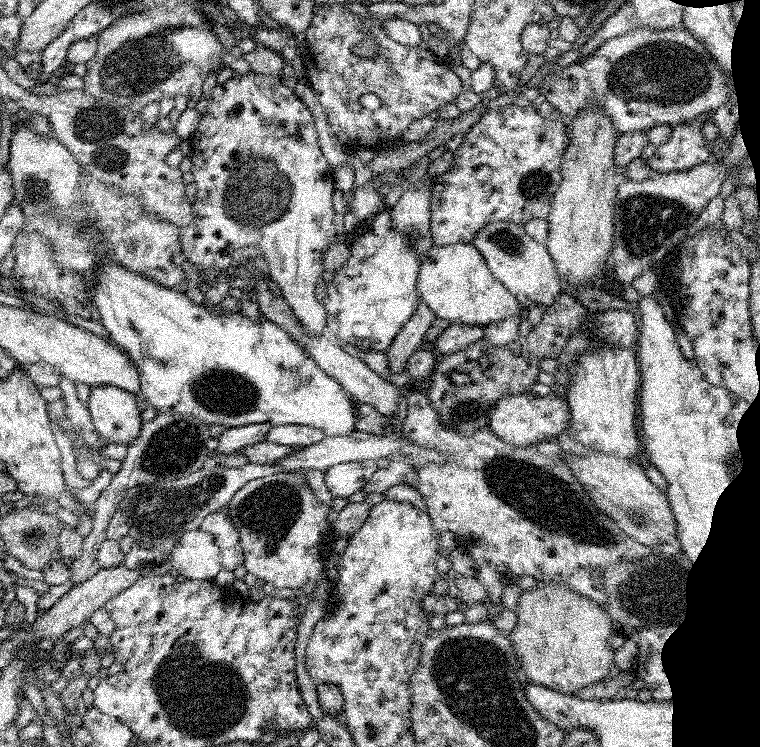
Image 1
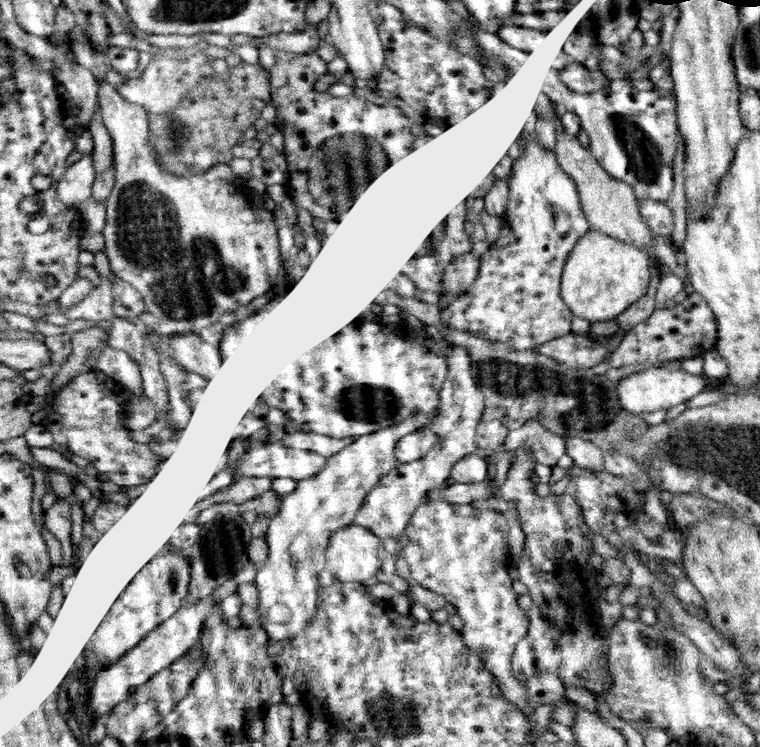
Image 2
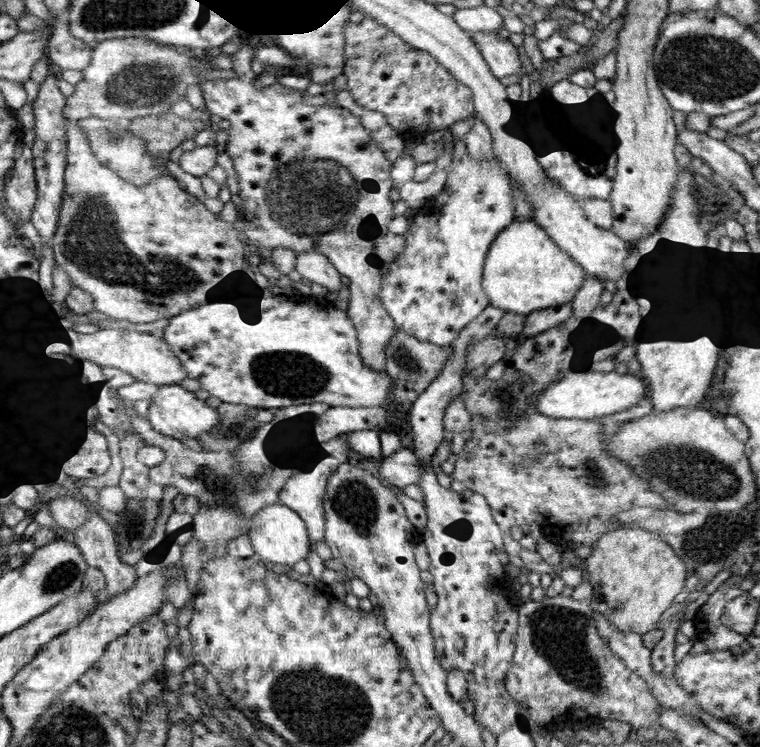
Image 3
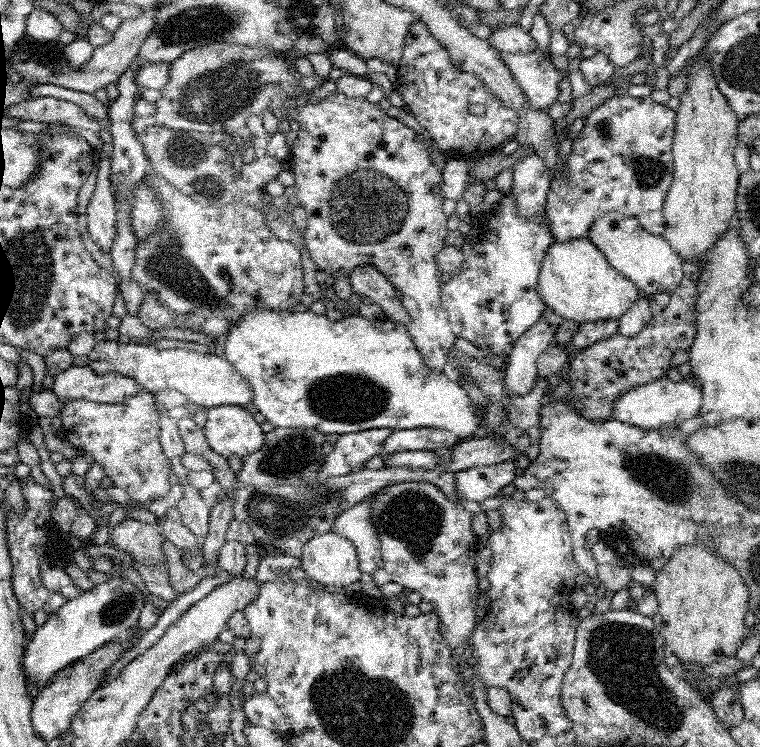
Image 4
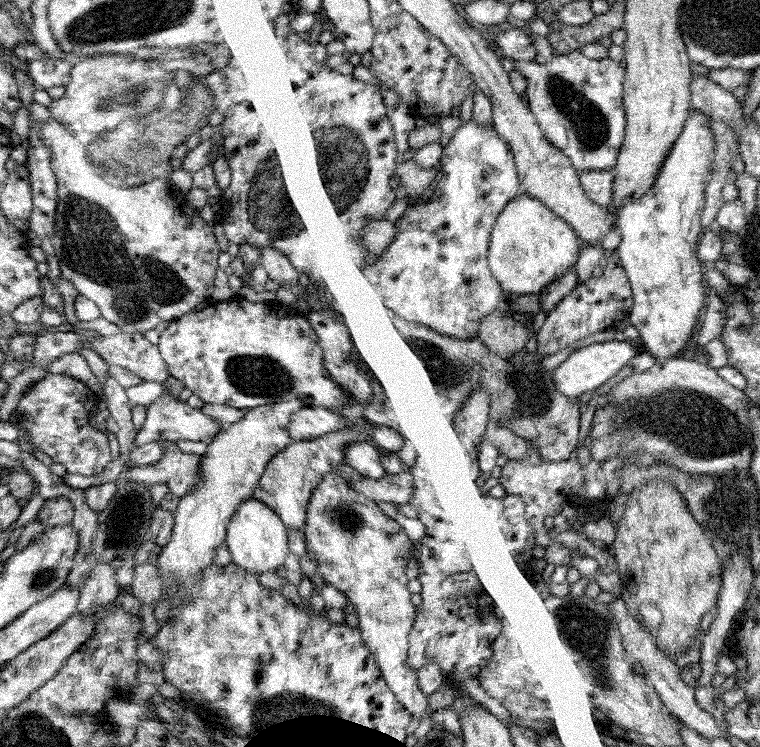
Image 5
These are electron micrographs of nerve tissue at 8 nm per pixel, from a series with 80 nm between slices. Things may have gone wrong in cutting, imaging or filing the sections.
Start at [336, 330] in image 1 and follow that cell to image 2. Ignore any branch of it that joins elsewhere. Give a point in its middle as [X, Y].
[518, 299]

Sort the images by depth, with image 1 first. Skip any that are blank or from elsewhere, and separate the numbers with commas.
1, 4, 3, 5, 2

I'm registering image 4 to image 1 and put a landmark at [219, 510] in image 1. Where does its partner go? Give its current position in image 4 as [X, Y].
[349, 516]

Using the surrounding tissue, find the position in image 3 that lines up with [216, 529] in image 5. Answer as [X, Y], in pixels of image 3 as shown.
[237, 526]

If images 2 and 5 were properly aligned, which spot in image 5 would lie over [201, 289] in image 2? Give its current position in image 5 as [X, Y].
[145, 299]

